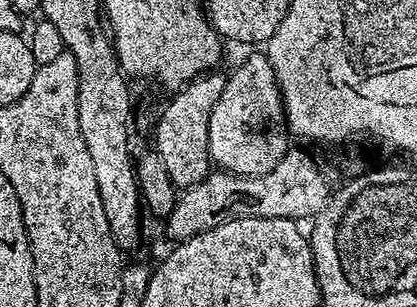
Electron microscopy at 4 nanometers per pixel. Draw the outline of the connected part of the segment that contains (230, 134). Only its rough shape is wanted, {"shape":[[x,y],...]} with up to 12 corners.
{"shape":[[265,54],[226,75],[208,121],[213,166],[263,175],[288,150]]}

